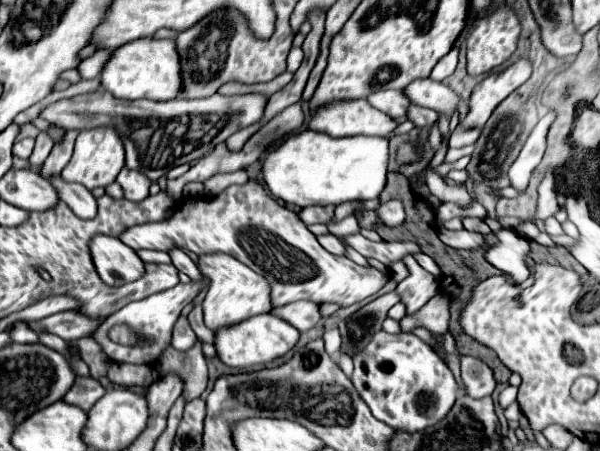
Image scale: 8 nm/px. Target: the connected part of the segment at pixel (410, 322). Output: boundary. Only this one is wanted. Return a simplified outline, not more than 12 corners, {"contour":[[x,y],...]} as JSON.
{"contour":[[436,294],[414,314],[400,320],[402,332],[426,328],[448,332],[446,294]]}

